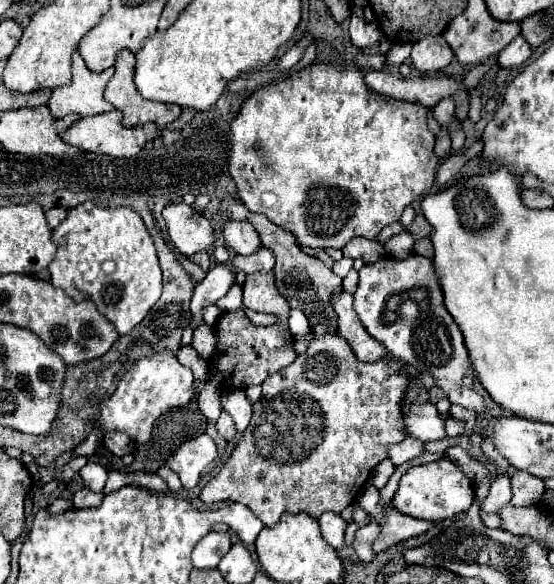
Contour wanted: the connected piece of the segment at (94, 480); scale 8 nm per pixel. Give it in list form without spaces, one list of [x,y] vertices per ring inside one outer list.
[[[87,462],[83,468],[81,468],[81,478],[85,482],[85,486],[93,492],[101,492],[103,486],[105,486],[105,480],[107,480],[107,470],[103,468],[101,464],[95,464],[95,462]]]

